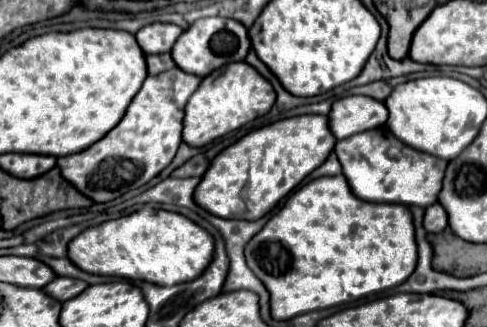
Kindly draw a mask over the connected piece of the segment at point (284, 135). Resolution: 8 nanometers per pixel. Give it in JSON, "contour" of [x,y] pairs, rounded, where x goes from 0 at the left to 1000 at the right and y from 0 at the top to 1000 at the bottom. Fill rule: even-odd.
{"contour":[[[628,349],[571,367],[505,410],[497,428],[456,459],[415,538],[398,606],[439,661],[530,673],[563,642],[579,606],[649,520],[686,446],[690,422],[678,404],[674,355]]]}

